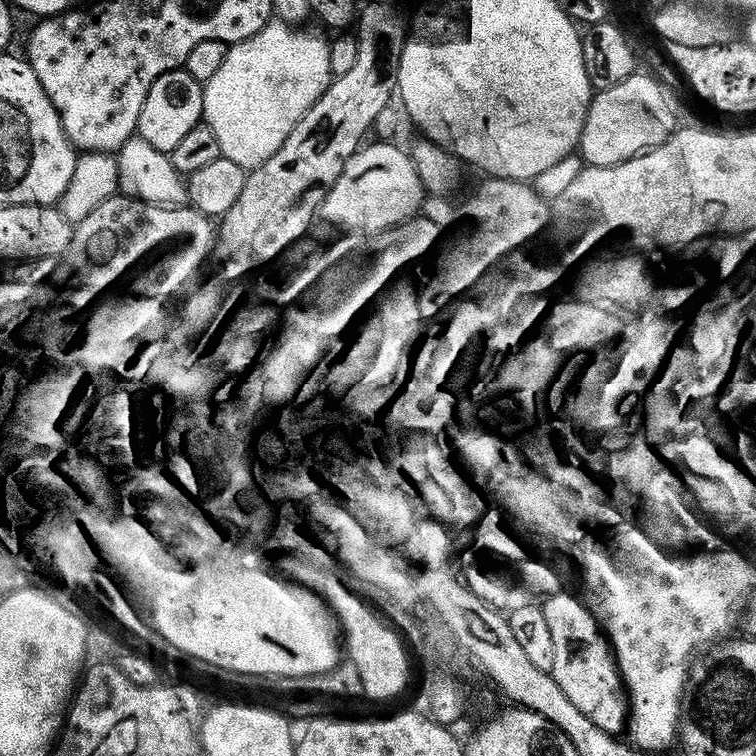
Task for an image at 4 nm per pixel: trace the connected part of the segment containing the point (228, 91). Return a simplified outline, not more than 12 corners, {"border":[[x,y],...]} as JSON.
{"border":[[269,19],[203,81],[221,157],[262,166],[334,79]]}

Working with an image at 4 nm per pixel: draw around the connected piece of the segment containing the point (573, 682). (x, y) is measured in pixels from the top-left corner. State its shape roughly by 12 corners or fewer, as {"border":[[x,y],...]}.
{"border":[[567,590],[543,597],[552,677],[594,726],[625,731],[604,629]]}

